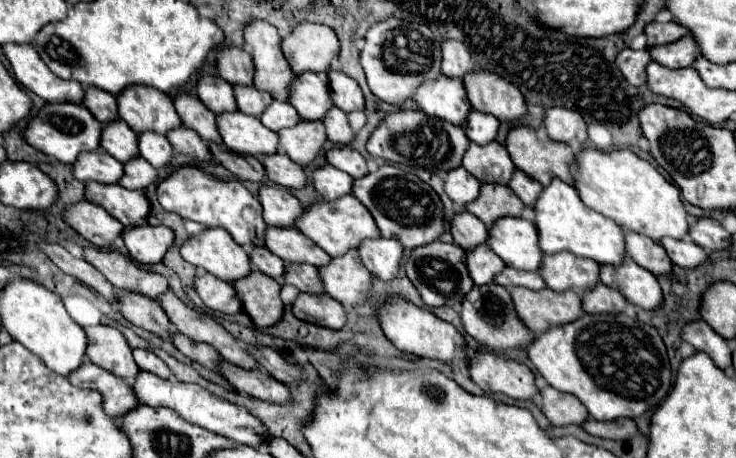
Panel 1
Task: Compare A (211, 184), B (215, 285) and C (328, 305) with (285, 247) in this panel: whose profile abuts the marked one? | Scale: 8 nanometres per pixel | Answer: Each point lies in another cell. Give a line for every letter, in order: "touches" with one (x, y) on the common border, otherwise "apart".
A: touches (264, 235)
B: apart
C: apart

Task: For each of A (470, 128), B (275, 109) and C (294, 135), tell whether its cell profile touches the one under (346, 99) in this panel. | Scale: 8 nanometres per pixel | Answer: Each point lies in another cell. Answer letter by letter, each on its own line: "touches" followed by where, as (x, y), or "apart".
A: apart
B: apart
C: apart

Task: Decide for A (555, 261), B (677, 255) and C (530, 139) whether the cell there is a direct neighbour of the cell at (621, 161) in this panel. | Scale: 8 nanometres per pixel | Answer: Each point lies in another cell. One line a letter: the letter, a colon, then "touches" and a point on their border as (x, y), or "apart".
A: apart
B: touches (673, 237)
C: touches (570, 167)

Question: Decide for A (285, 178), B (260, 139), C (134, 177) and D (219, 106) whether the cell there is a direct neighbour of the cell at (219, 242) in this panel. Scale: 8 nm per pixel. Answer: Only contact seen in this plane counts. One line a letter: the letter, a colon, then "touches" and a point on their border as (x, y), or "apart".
A: apart
B: apart
C: apart
D: apart

